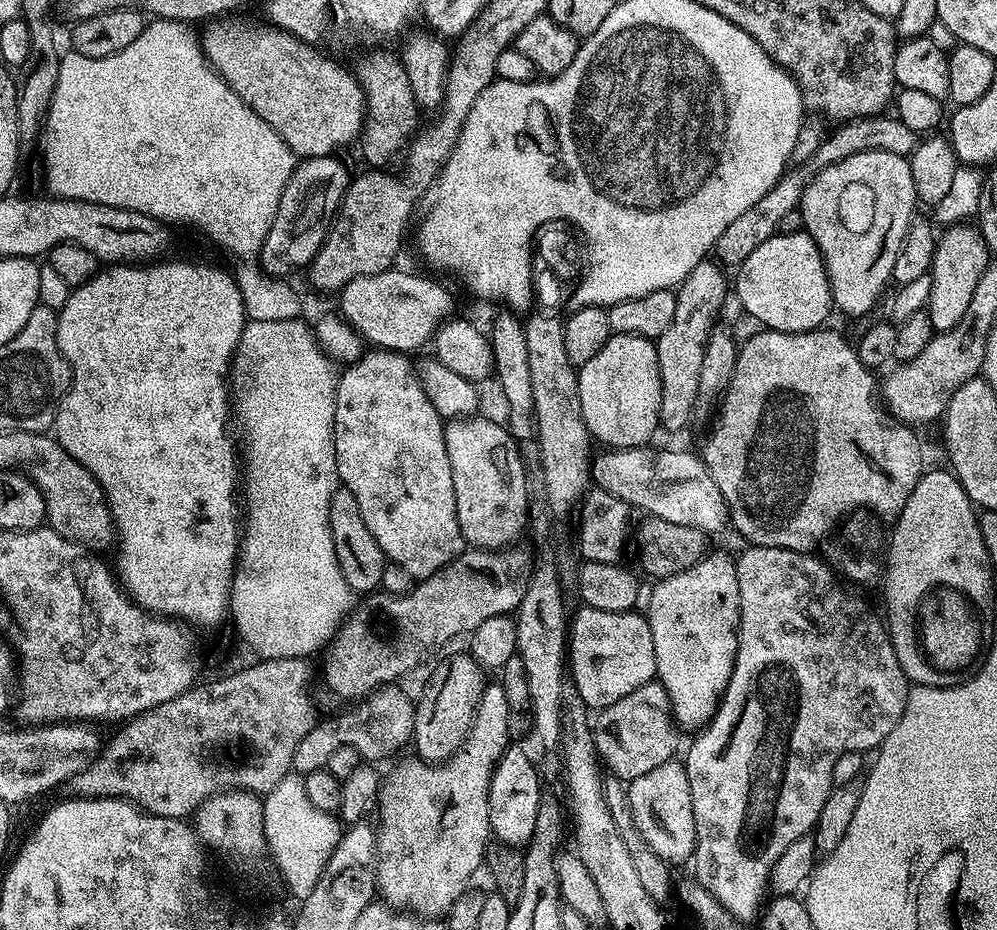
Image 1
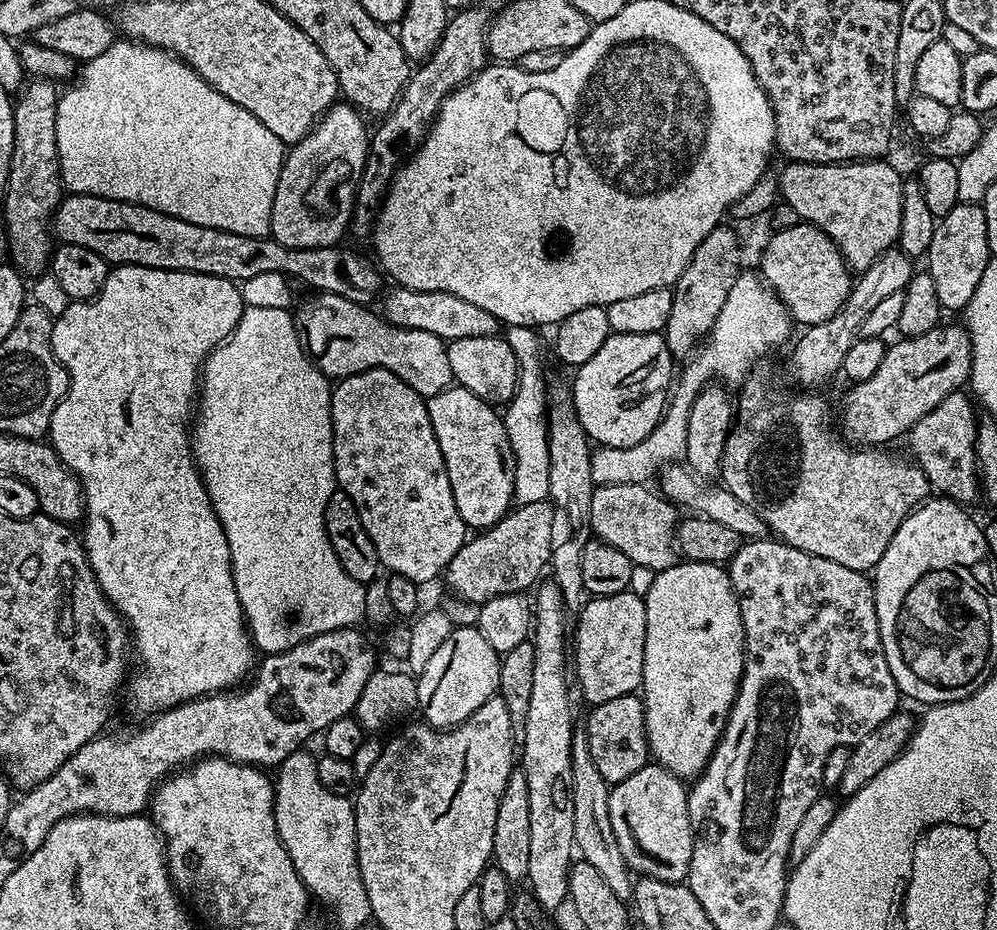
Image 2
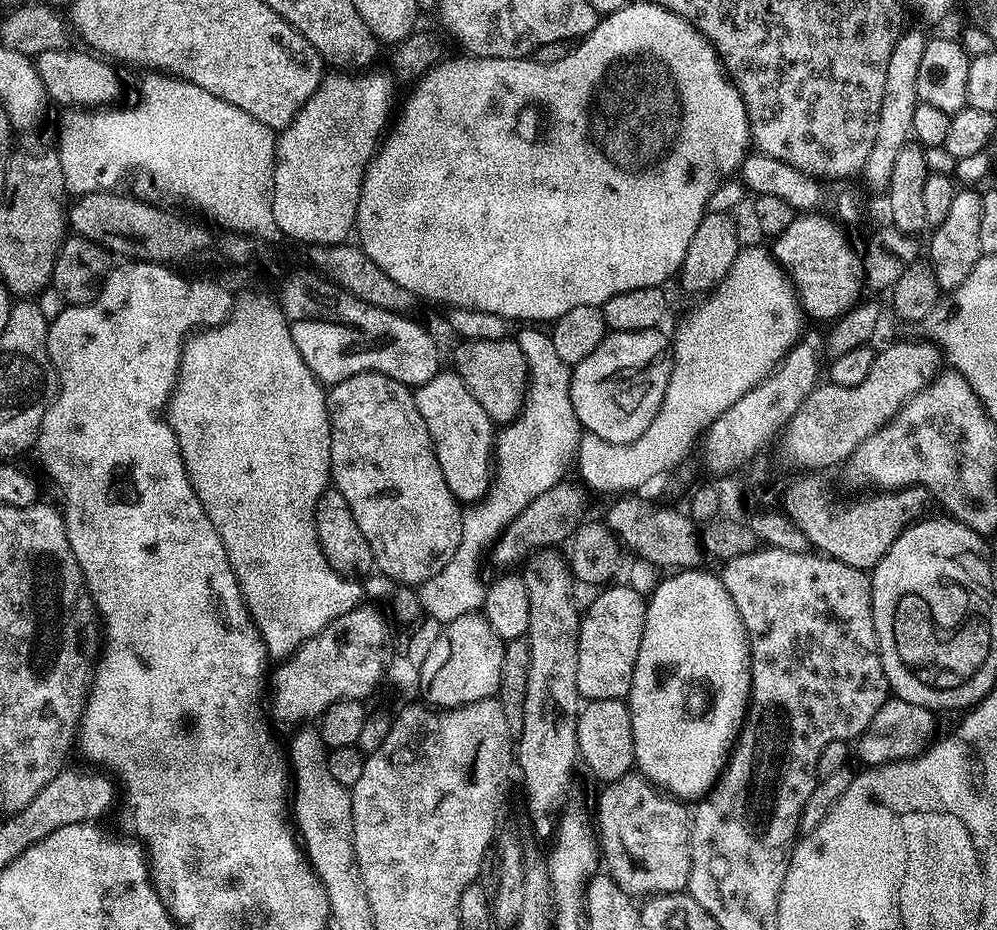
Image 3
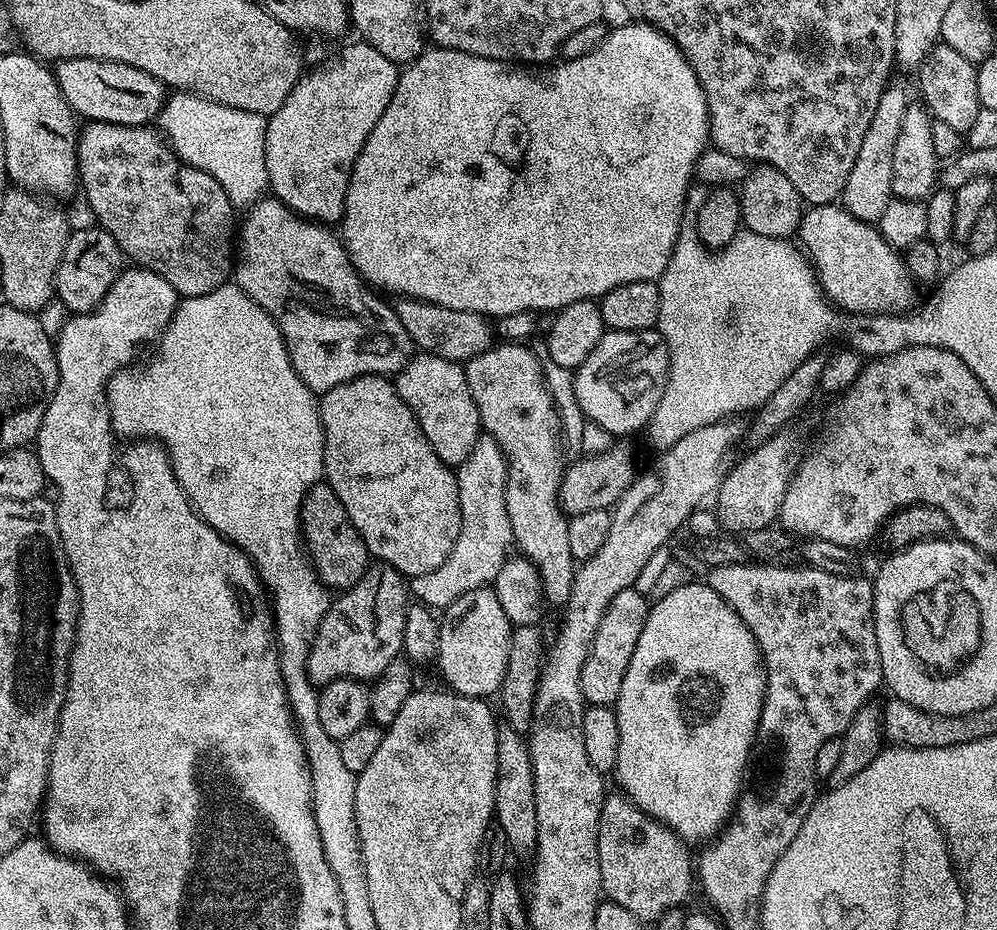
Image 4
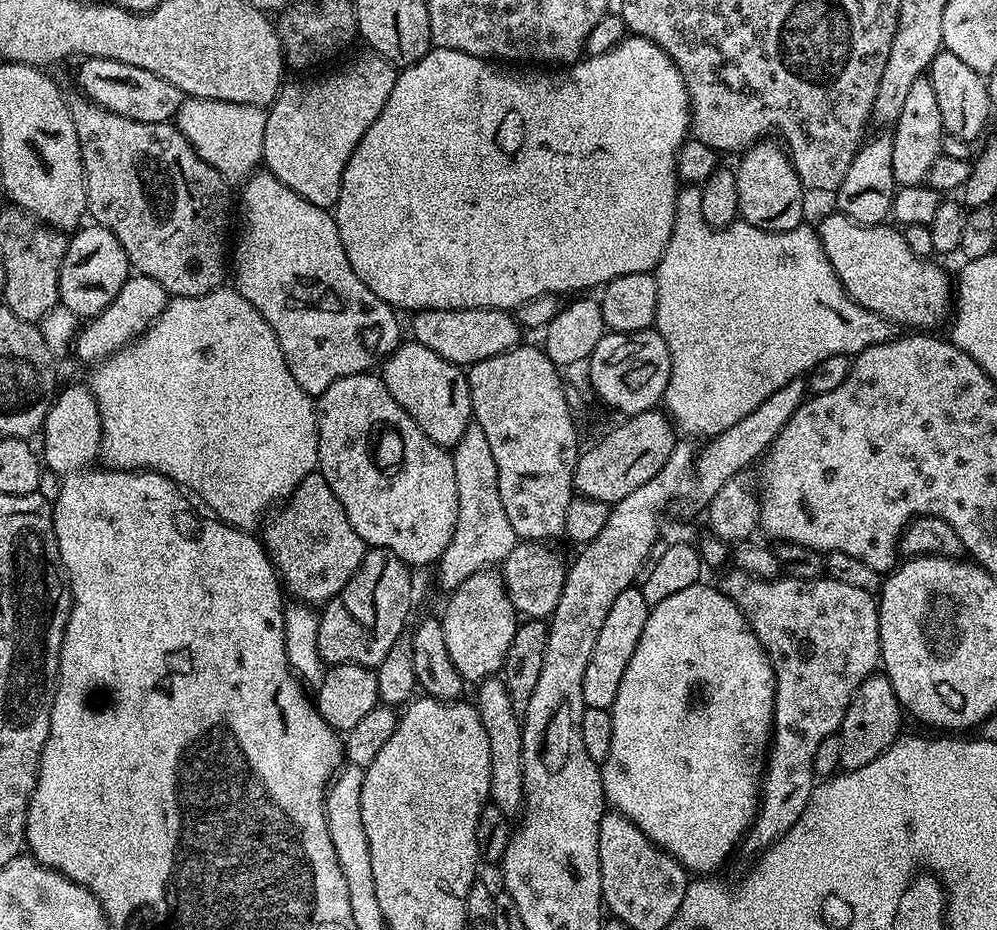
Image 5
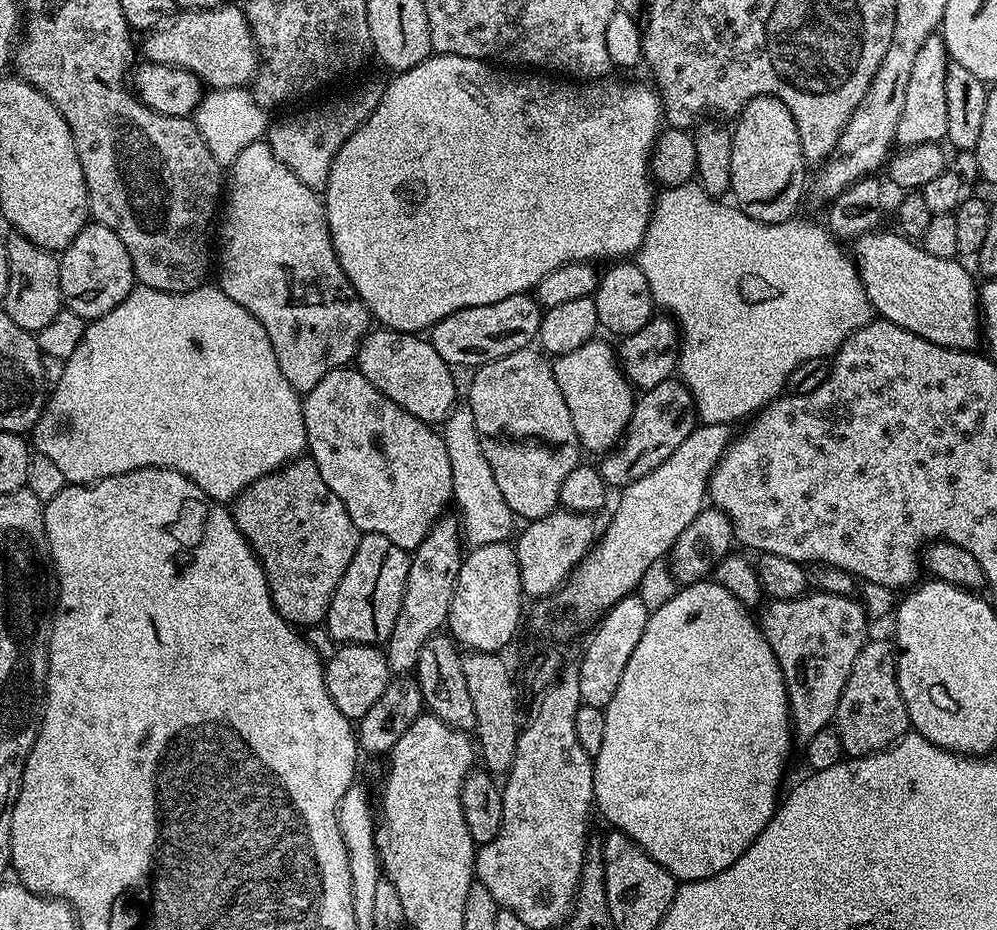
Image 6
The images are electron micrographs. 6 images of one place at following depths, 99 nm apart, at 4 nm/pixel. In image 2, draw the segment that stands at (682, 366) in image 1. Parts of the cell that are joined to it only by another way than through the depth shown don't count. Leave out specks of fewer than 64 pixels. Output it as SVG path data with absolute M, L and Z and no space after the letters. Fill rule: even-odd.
M717 226L710 230L710 234L706 234L706 238L698 242L694 258L690 258L686 270L676 279L670 318L662 333L673 357L687 357L707 337L718 318L718 310L722 310L722 305L730 295L730 286L734 286L736 277L742 271L740 240L734 229L724 227ZM688 351L690 352L687 354Z

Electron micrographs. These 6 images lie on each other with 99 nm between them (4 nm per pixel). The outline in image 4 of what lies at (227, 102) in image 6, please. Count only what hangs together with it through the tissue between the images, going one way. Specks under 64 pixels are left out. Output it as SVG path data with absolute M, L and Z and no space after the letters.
M177 91L165 99L164 109L158 117L159 124L159 131L181 161L187 167L210 174L210 178L226 190L230 202L237 209L247 209L256 204L269 191L266 170L268 121L265 117L222 106L193 92Z

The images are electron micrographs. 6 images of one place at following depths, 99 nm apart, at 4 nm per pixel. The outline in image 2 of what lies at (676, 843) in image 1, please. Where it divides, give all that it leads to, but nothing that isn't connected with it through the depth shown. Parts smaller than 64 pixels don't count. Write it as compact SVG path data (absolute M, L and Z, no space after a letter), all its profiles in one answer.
M655 762L644 764L630 778L609 787L614 842L618 842L626 866L637 877L649 876L666 882L680 882L687 877L696 837L690 822L688 793L681 777Z

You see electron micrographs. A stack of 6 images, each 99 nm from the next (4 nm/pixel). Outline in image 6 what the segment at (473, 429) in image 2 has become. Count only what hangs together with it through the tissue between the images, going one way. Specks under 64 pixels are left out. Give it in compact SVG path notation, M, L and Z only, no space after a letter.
M372 330L360 342L355 367L386 398L414 414L424 424L439 425L458 403L453 369L427 340L411 332Z

